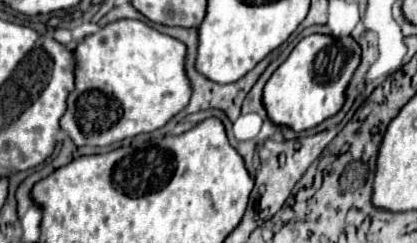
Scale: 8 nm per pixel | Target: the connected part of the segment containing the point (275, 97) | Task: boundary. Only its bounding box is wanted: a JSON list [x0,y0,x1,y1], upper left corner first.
[263,34,361,132]

